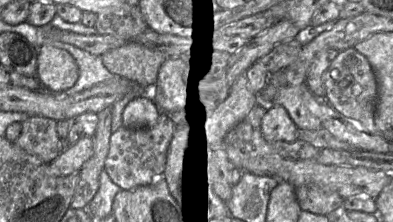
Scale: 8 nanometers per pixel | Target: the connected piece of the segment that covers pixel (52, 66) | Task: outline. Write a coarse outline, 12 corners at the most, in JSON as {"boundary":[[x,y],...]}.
{"boundary":[[43,45],[36,77],[60,93],[76,83],[79,68],[68,51]]}

